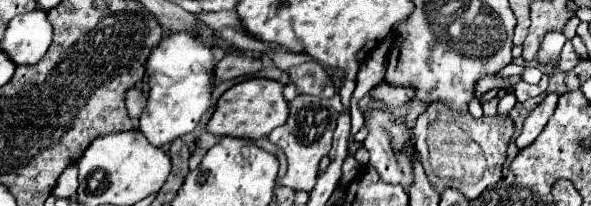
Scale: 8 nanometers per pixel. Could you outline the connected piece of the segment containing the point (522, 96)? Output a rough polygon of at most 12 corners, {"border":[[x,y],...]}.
{"border":[[547,75],[537,85],[525,81],[515,85],[521,103],[547,91]]}

